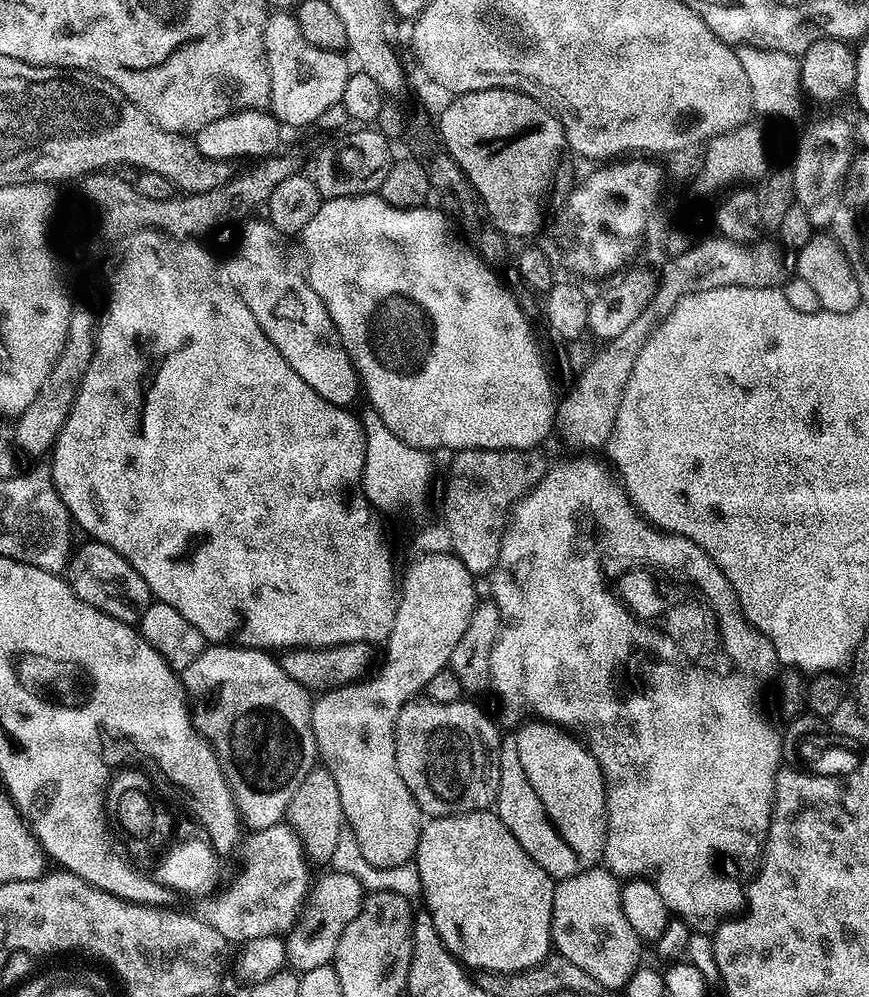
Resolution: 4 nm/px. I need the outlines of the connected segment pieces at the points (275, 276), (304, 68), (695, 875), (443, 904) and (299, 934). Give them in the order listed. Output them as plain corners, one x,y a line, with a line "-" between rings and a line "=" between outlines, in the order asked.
252,218
243,225
244,233
240,236
240,245
236,248
236,277
234,283
236,293
250,306
250,314
258,318
258,326
278,346
278,354
290,362
290,370
306,382
319,396
326,398
326,402
337,404
340,408
347,409
350,404
359,397
362,392
360,375
356,373
356,367
351,358
346,354
342,346
340,336
336,333
334,322
318,294
308,284
308,261
301,249
292,245
293,241
268,223
267,219
=
276,10
269,15
264,35
264,57
270,70
270,111
281,125
288,127
289,124
292,128
315,125
325,110
340,103
350,75
349,57
310,46
302,30
298,30
298,22
291,11
=
572,458
572,461
566,464
553,463
548,469
548,473
538,481
535,487
532,488
532,491
525,495
512,510
508,527
505,528
504,536
502,537
498,562
490,573
490,581
492,580
490,596
491,599
495,600
500,611
500,633
498,634
498,642
490,656
490,674
492,675
490,688
493,693
496,691
496,696
500,699
501,706
510,715
520,716
516,718
524,718
529,714
542,717
549,722
559,724
561,727
571,730
587,744
588,749
594,754
594,758
602,770
604,785
608,791
608,837
604,843
604,854
602,857
608,871
614,873
618,878
647,878
651,880
654,887
658,890
658,894
662,894
662,902
666,902
669,913
686,920
697,933
700,931
708,934
715,929
721,920
741,911
746,895
744,883
755,873
758,861
761,859
764,850
764,841
768,838
768,827
770,826
772,802
774,800
774,782
776,781
776,773
782,767
784,745
778,728
776,732
775,726
764,717
764,712
760,709
760,691
763,690
764,683
772,675
772,679
777,675
778,661
776,659
776,651
770,642
770,638
763,636
759,630
748,623
748,619
744,617
744,613
740,610
736,591
732,589
730,582
722,574
722,570
718,570
718,566
714,566
712,559
701,548
694,546
694,542
690,542
681,536
674,536
671,532
661,532
659,529
652,527
637,512
636,507
628,501
628,495
626,495
623,487
618,483
617,477
607,467
605,468
596,461
596,458
=
495,811
429,819
421,827
414,862
422,878
422,904
434,918
434,930
438,930
438,938
442,938
448,953
465,968
505,974
522,972
538,967
553,951
552,911
557,881
518,846
518,838
510,834
=
335,870
328,872
313,883
304,908
306,921
297,921
285,939
287,963
293,971
300,974
333,963
342,931
358,916
364,905
366,890
358,879

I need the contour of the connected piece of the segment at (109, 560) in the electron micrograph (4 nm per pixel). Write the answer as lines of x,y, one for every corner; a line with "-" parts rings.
84,542
75,549
68,560
66,579
69,586
90,606
94,606
99,612
110,614
110,618
118,618
118,622
139,625
142,614
146,614
148,607
154,603
152,591
146,586
142,574
122,558
110,546
95,542

